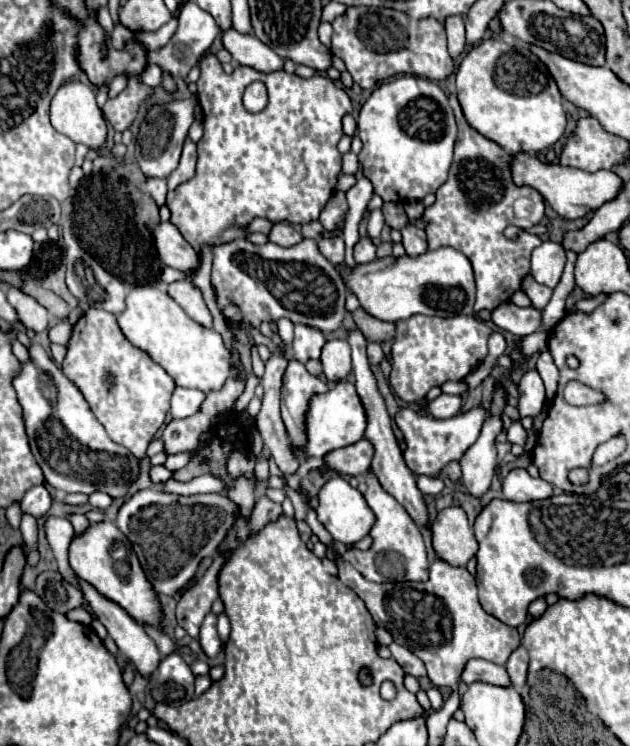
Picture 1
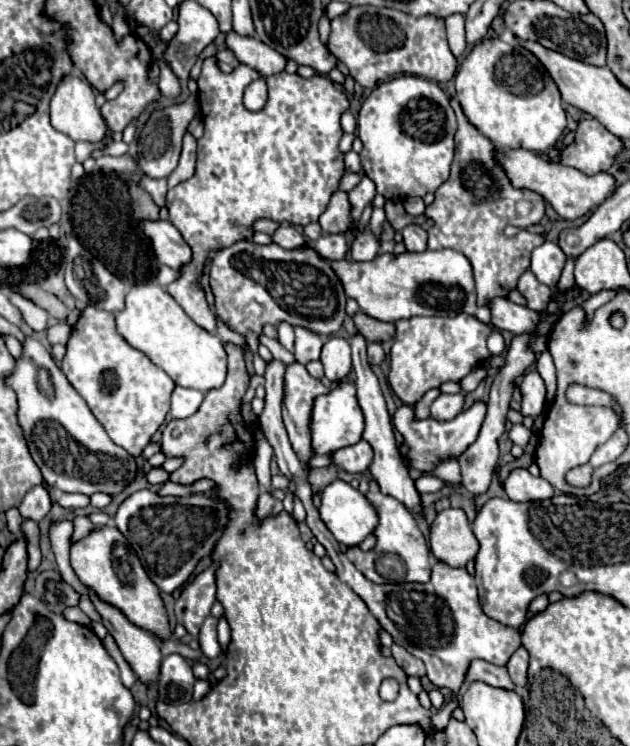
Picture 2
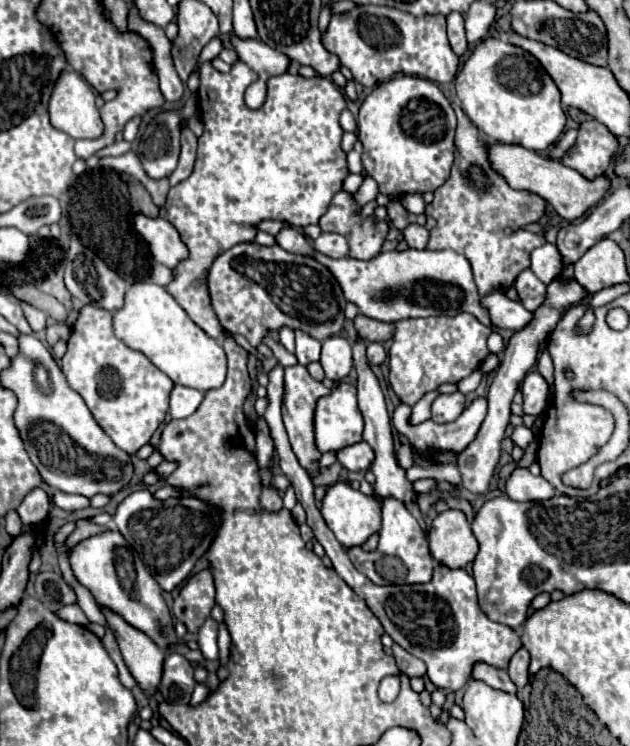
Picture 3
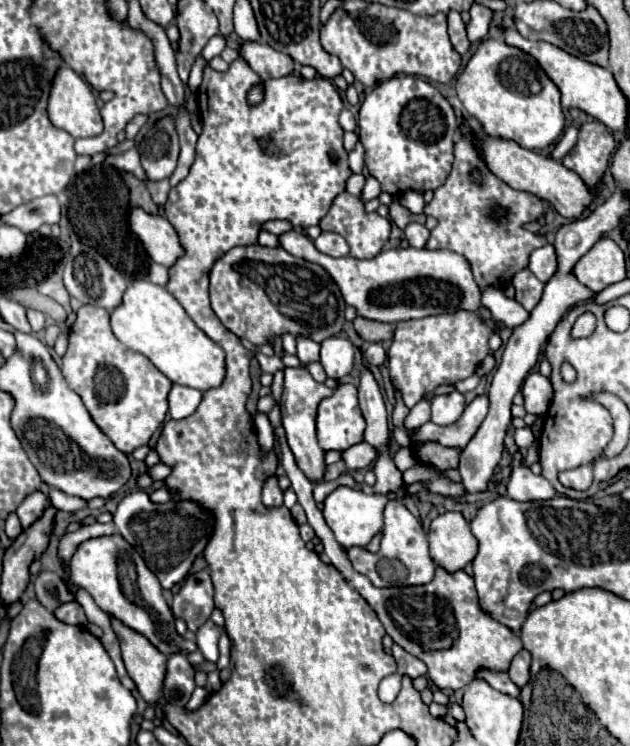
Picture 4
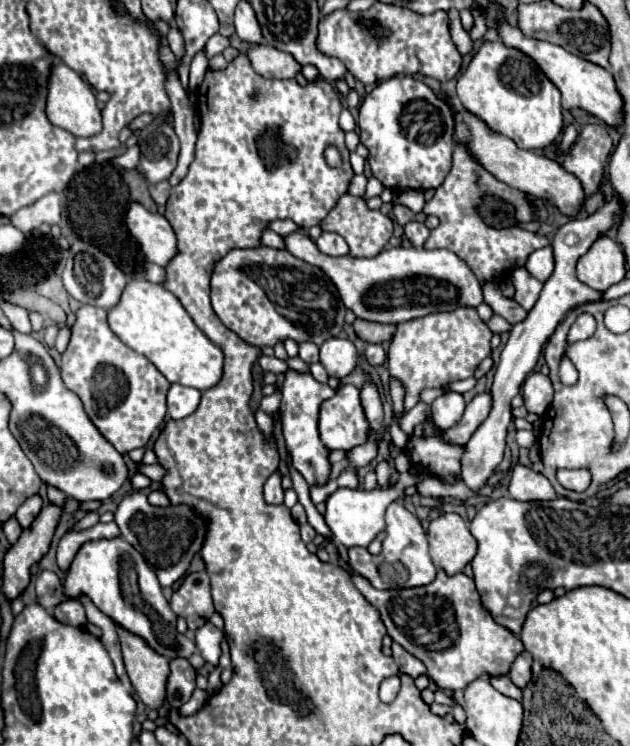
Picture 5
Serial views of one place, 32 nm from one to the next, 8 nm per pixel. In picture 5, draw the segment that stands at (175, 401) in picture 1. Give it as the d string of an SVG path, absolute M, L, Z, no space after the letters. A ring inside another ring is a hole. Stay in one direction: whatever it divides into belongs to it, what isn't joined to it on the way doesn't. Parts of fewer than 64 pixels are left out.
M172 384L168 390L168 412L174 420L190 416L200 404L200 390L182 384Z

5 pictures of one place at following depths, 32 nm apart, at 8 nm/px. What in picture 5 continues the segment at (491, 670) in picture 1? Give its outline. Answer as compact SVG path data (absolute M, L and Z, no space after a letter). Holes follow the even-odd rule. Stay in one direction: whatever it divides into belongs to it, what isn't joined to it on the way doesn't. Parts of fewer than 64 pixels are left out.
M500 674L500 676L486 676L486 678L488 678L488 682L490 682L498 692L502 692L502 694L506 694L506 696L510 696L510 698L522 700L522 690L520 690L518 686L514 686L508 676Z

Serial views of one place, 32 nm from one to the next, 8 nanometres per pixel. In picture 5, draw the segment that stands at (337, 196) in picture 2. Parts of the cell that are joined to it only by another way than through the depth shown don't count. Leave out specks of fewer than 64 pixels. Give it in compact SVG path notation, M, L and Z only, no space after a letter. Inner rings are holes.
M344 194L336 202L336 206L328 212L328 216L322 220L320 228L324 231L340 234L350 246L350 256L354 256L354 258L372 258L390 240L394 224L392 224L392 220L388 216L380 214L378 210L368 210L364 198L356 198L352 194Z

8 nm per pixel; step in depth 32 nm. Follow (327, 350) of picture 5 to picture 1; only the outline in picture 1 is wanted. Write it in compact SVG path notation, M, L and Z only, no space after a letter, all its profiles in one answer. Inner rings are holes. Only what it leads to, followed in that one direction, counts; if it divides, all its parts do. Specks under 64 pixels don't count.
M328 340L322 348L320 362L324 366L324 376L330 382L340 382L352 370L350 362L350 348L346 340Z

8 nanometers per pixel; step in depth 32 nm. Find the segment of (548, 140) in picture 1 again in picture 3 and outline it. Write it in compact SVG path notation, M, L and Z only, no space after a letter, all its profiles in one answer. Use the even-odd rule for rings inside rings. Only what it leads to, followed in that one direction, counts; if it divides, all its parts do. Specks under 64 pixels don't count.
M486 38L464 62L456 76L456 94L470 122L492 144L516 144L542 152L558 142L566 128L560 90L540 62L526 50Z

